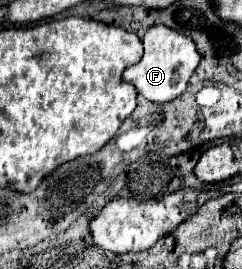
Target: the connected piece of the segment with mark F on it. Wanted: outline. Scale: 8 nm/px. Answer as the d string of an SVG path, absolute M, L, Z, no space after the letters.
M157 24L145 32L143 44L145 44L143 58L123 72L123 80L131 82L141 96L145 96L147 100L151 100L155 104L165 104L165 102L175 100L177 96L181 96L185 92L189 78L199 64L199 52L197 52L193 40L177 30Z

